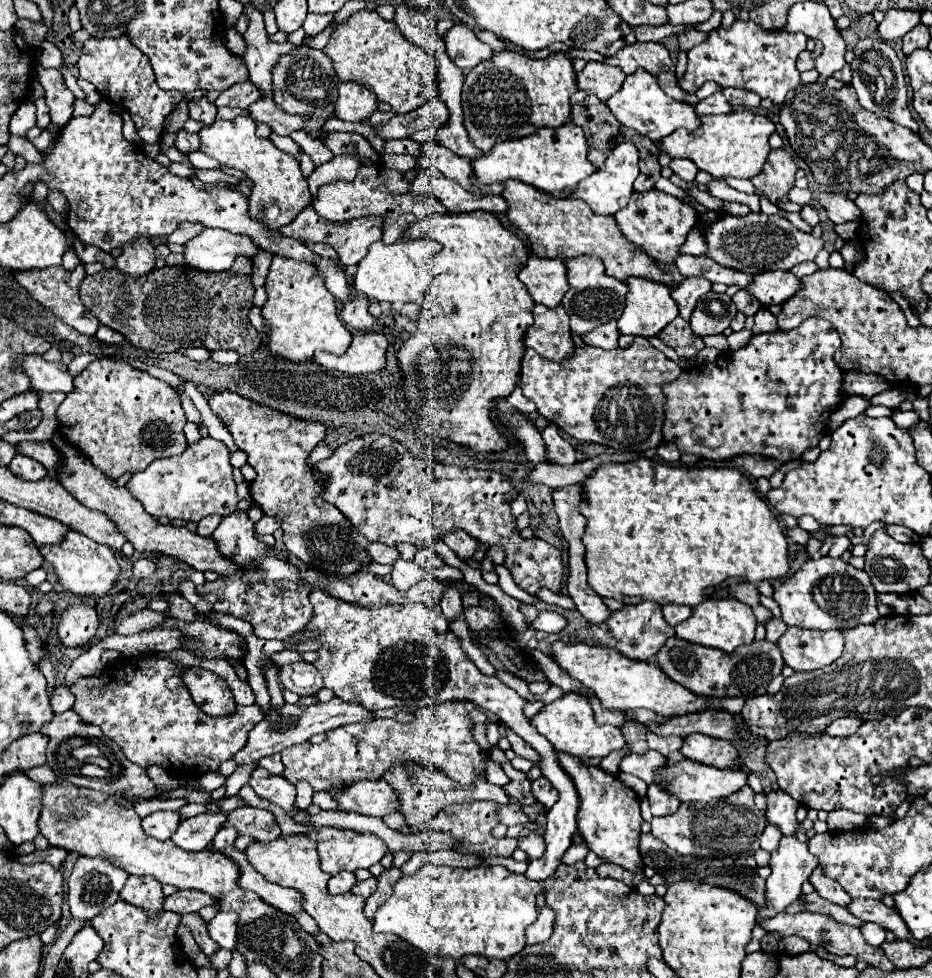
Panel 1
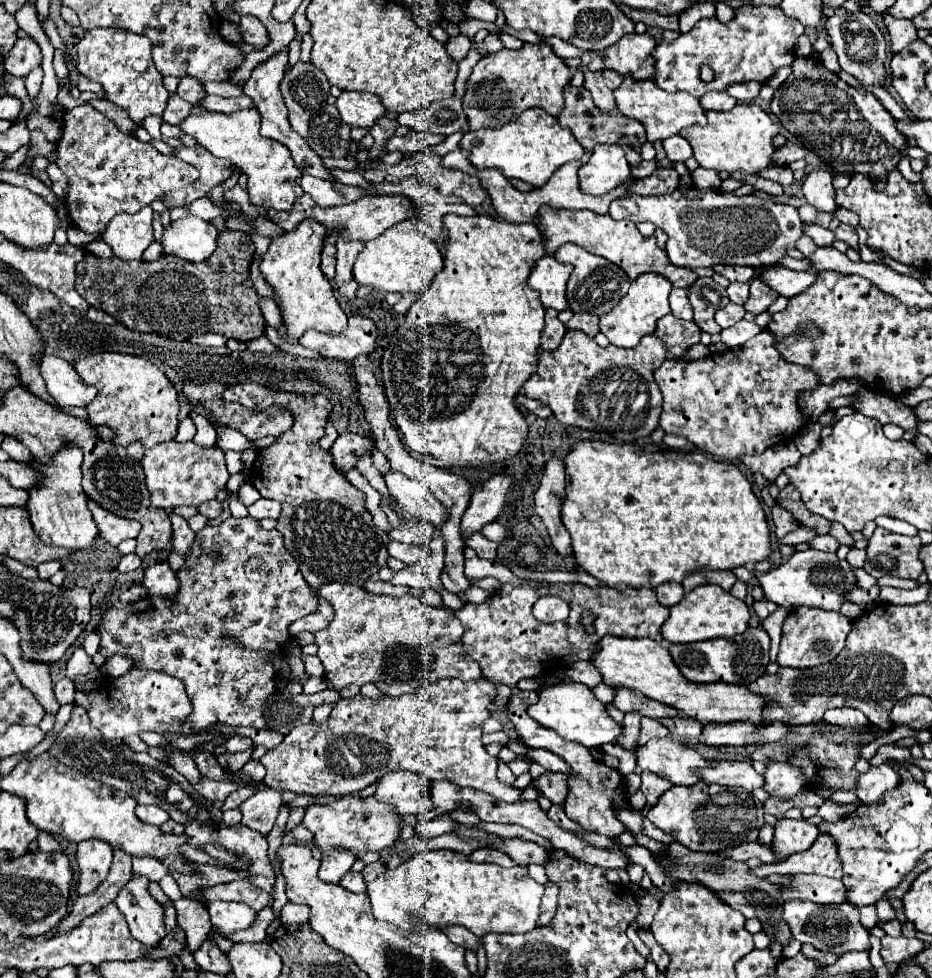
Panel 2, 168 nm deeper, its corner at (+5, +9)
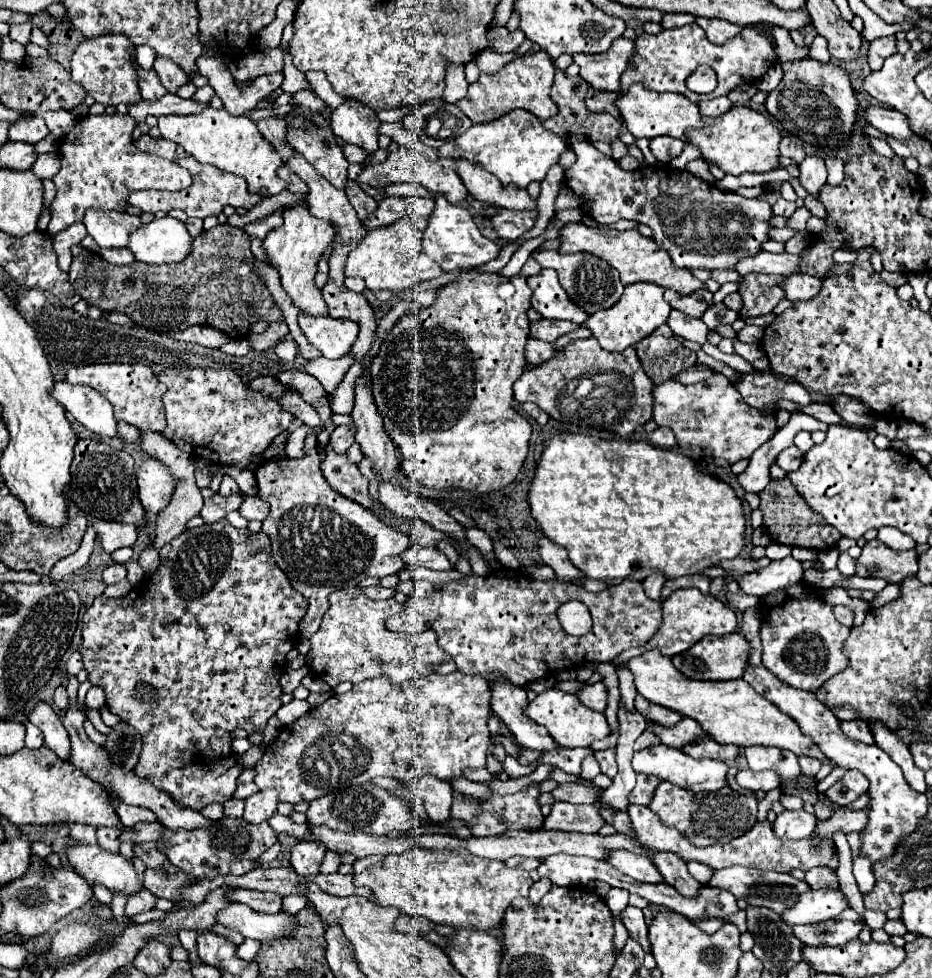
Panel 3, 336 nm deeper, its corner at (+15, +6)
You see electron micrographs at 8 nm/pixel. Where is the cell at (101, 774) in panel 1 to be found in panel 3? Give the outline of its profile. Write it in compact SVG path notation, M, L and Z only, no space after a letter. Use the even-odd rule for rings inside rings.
M88 680L80 684L77 692L78 704L76 708L70 708L70 710L64 714L64 718L62 718L62 726L66 728L66 732L68 732L68 736L70 736L70 744L72 744L72 754L70 754L68 762L70 762L72 766L84 770L84 774L88 774L88 778L92 778L94 782L100 782L110 794L116 794L116 798L118 798L120 802L132 804L132 806L142 806L142 808L152 810L152 812L156 814L158 822L162 822L166 828L170 828L170 830L174 830L174 832L180 830L180 828L184 828L184 830L210 828L210 826L212 826L212 820L204 818L200 810L188 810L186 806L176 806L176 802L172 802L172 798L168 798L168 794L164 794L164 790L156 790L156 786L150 786L150 782L144 782L142 778L136 778L134 770L124 770L124 768L116 766L116 762L112 762L112 758L108 758L108 752L106 752L102 746L94 744L94 742L88 738L88 734L84 732L84 726L82 726L84 714L82 714L80 707L84 704L84 702L81 701L84 701L86 693L91 686Z

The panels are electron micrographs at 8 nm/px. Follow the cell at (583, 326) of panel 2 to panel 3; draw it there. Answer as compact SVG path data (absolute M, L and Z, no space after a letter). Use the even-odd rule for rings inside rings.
M544 318L544 320L532 324L530 336L544 340L544 342L556 342L560 336L564 336L576 328L580 328L580 324L572 324L568 320L546 320Z

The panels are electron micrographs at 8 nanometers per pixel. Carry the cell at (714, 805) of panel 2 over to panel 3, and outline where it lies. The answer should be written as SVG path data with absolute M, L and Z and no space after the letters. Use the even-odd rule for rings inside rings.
M660 782L660 786L654 792L654 798L648 806L656 816L662 818L666 826L674 826L692 840L696 846L708 846L716 842L728 842L732 838L738 838L752 830L756 824L756 812L758 812L758 800L748 798L746 794L732 790L730 786L724 786L720 792L692 792L678 788L670 782Z

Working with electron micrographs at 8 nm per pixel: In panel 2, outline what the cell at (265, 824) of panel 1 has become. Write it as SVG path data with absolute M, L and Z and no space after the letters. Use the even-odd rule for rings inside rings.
M274 789L256 791L250 799L246 799L240 805L242 811L242 823L246 827L252 827L254 831L268 835L274 827L274 821L278 817L278 811L282 807L282 793Z

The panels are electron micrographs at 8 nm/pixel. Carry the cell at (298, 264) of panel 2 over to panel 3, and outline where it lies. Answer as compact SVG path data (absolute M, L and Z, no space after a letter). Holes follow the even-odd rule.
M296 204L290 210L284 210L284 224L272 230L262 242L268 262L280 274L282 288L292 298L292 304L308 316L328 316L328 306L320 294L320 288L314 284L314 276L316 276L316 264L322 252L332 242L332 236L334 236L334 228L326 220L314 218L308 212L308 208Z

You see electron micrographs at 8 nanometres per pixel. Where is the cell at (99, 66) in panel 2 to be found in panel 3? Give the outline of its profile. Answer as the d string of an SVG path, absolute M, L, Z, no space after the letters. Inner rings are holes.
M102 34L96 38L84 38L70 60L70 74L72 80L88 92L96 102L104 106L118 106L118 104L136 104L142 100L140 96L140 78L136 68L136 58L132 40L126 34Z

